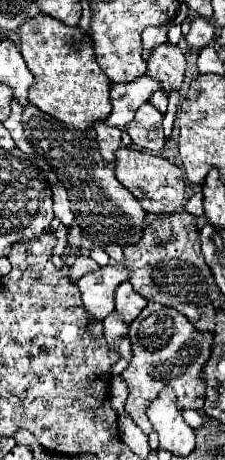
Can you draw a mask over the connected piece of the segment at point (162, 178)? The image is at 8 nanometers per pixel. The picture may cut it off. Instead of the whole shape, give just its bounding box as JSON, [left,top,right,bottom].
[115,146,185,216]

